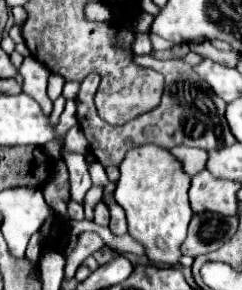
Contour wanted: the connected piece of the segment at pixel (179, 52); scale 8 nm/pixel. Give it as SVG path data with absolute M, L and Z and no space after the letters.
M180 44L180 46L174 46L172 50L166 50L166 52L152 52L152 56L156 58L182 58L188 54L188 44Z

